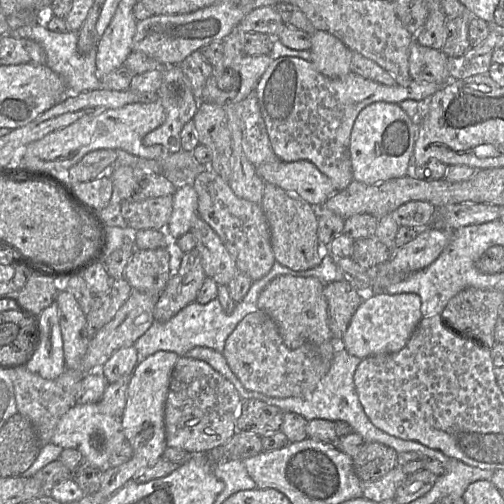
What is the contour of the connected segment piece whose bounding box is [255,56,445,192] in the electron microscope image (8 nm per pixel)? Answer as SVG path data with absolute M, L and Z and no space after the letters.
M298 57L273 59L256 86L256 96L264 119L272 150L283 162L305 160L313 163L327 176L337 191L344 190L353 181L350 159L350 134L358 114L374 102L399 104L404 100L426 103L445 84L412 80L408 86L385 86L365 79L353 72L342 78L332 79L319 73L310 61Z

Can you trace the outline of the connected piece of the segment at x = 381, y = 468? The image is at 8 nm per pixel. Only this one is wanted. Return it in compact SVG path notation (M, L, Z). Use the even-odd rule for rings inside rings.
M365 442L359 453L352 458L355 474L361 482L380 479L398 464L398 453L391 447L377 442Z

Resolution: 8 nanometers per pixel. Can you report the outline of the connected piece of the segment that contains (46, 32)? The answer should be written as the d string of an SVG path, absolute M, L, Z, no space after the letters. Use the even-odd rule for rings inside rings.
M41 20L11 30L7 35L13 38L30 39L40 44L46 53L46 65L65 81L68 94L80 94L102 88L101 82L96 77L96 50L92 50L86 55L80 54L77 49L78 32L70 30L64 33L53 32Z

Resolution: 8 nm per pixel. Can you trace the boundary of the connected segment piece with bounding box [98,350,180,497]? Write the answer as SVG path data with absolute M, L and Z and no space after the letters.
M157 351L140 360L130 375L121 425L125 439L132 447L132 456L127 462L102 472L98 491L106 497L110 497L142 470L153 466L167 447L165 443L164 404L171 373L179 357L174 352Z

